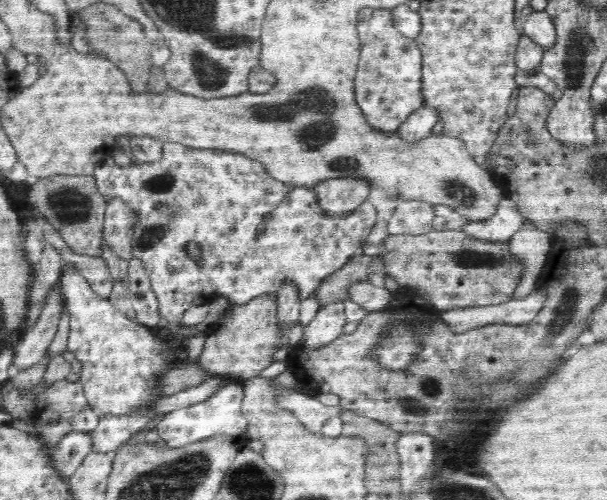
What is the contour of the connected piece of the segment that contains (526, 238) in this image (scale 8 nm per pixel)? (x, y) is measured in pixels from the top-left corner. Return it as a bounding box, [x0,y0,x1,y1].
[507,218,555,298]

